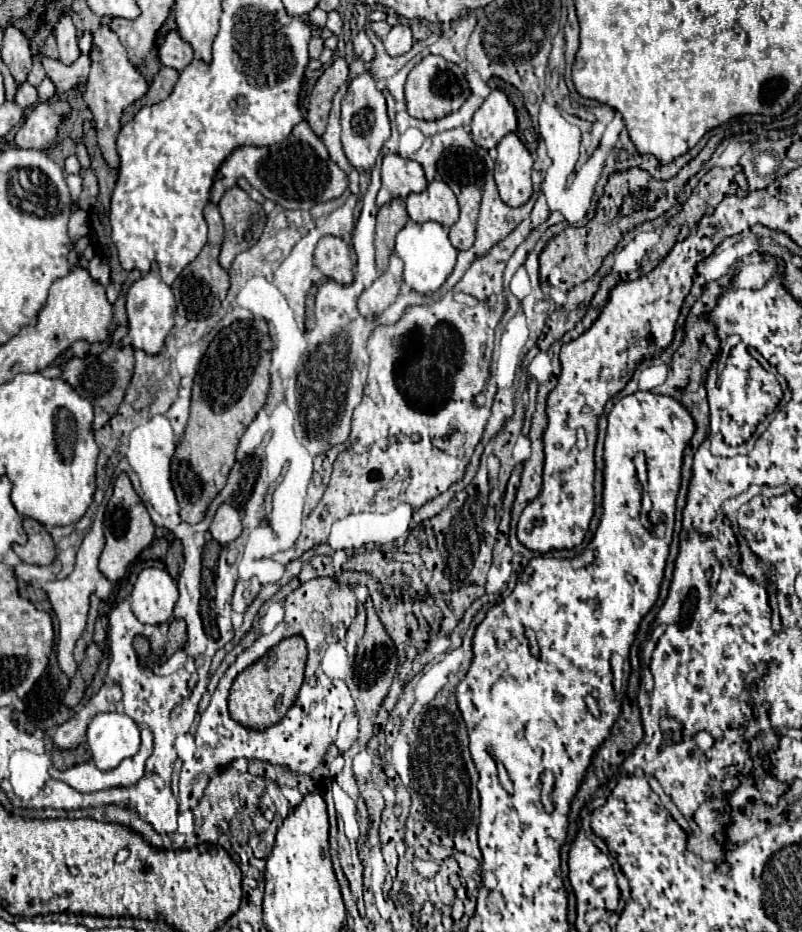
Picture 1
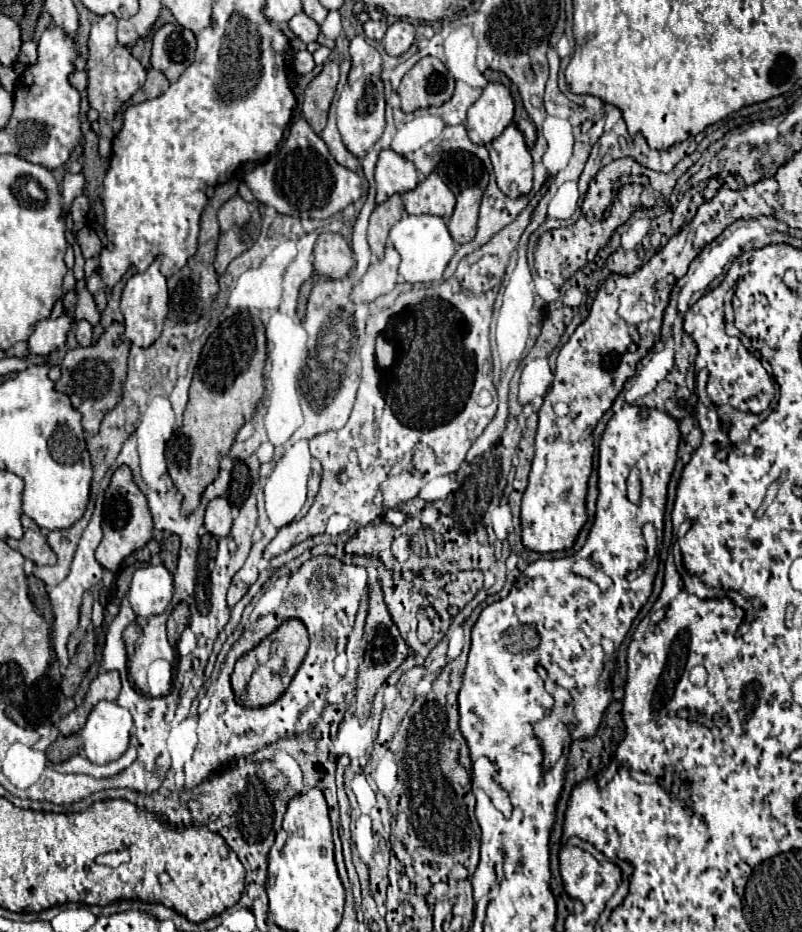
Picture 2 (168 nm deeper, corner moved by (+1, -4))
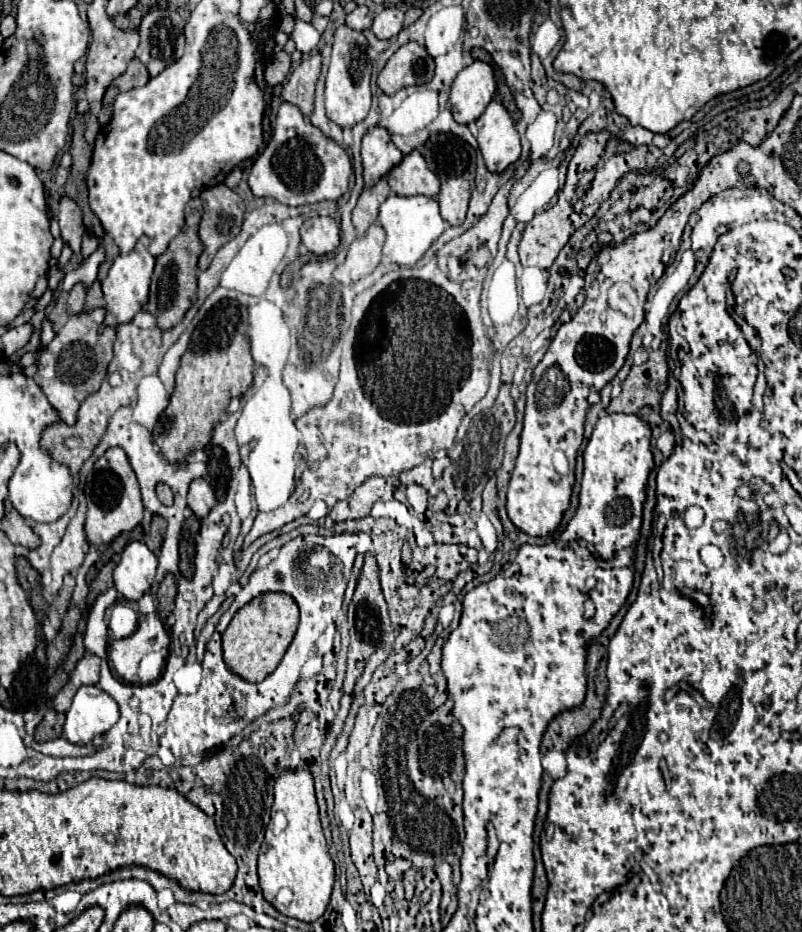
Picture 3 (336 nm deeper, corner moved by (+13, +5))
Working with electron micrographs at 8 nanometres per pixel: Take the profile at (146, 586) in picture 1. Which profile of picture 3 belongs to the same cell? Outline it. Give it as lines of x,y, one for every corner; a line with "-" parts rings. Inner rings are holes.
133,541
123,549
121,561
113,571
115,589
125,599
139,601
151,589
155,571
157,571
157,557
147,549
145,543

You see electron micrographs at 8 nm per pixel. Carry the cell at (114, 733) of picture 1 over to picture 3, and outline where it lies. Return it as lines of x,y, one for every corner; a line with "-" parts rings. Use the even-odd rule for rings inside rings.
85,685
77,689
65,717
65,739
75,745
87,745
117,723
119,707
105,691
101,691
101,687

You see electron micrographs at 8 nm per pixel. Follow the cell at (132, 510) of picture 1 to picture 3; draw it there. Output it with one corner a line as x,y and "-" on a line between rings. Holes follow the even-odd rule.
119,447
107,449
105,455
95,463
93,477
85,487
87,497
87,521
85,521
85,535
89,545
109,545
119,533
133,531
143,519
143,503
139,495
139,483
129,467
125,451

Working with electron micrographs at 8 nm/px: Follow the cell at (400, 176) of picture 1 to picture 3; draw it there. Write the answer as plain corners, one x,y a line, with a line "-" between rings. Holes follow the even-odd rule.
373,127
365,133
361,157
365,187
373,187
381,177
385,177
393,167
403,161
403,153
391,143
389,133
381,127

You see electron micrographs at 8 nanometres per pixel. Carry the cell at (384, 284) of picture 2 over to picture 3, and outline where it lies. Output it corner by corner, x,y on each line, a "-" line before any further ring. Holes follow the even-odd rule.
373,223
363,237
357,237
347,253
347,259
341,267
335,269
335,279
343,285
351,285
369,273
381,263
381,249
385,243
385,231
379,223

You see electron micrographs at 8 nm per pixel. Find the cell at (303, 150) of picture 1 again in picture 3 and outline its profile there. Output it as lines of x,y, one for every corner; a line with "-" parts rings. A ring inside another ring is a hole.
283,103
279,107
273,137
265,151
253,161
249,173
249,189
255,197
271,197
283,205
299,207
319,201
337,201
349,189
351,161
343,147
329,143
317,127
313,127
297,107

